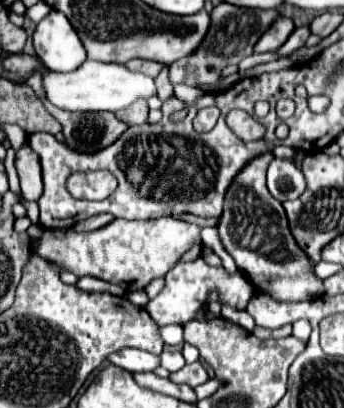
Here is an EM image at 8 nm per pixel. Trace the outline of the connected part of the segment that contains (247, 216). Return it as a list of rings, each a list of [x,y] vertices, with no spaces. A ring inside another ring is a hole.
[[[262,153],[252,159],[232,181],[224,197],[224,213],[218,223],[220,241],[224,249],[232,255],[236,265],[250,277],[254,291],[268,293],[280,301],[308,301],[324,293],[322,279],[312,275],[312,261],[296,245],[288,227],[278,227],[284,215],[282,203],[276,201],[266,187],[266,169],[272,153]],[[282,239],[282,249],[276,243]]]

